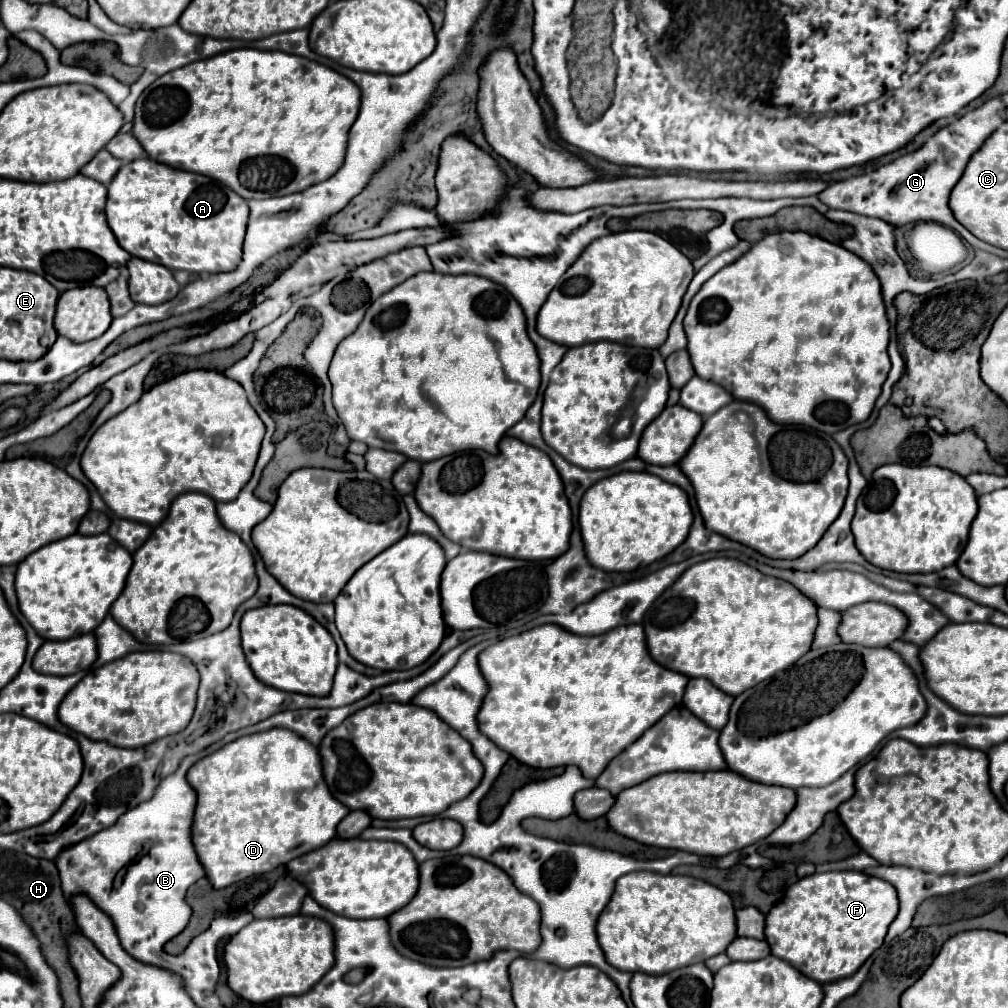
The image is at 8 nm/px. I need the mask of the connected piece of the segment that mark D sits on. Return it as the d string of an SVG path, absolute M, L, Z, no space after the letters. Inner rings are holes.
M287 728L247 734L225 744L217 752L201 758L187 772L187 780L199 794L193 820L193 844L207 878L217 890L249 876L271 872L297 856L325 846L325 842L337 836L337 824L349 814L349 808L333 798L323 778L317 746Z

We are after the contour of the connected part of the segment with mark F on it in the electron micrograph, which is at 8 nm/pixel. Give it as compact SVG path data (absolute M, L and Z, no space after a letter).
M863 872L811 874L789 886L785 898L771 908L765 922L765 940L769 942L773 956L789 962L801 974L817 980L819 984L827 984L853 976L861 968L861 964L883 944L887 928L895 920L897 910L897 892L885 880L867 876Z

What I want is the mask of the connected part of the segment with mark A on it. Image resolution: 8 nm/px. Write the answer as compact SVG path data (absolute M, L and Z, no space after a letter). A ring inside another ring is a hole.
M151 158L133 160L125 164L117 172L117 178L113 178L113 182L109 184L105 212L119 246L123 246L131 256L163 264L169 270L187 270L193 274L231 272L241 262L241 246L249 222L247 202L233 190L207 176L187 170L175 170Z

